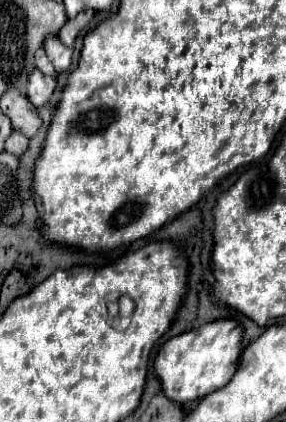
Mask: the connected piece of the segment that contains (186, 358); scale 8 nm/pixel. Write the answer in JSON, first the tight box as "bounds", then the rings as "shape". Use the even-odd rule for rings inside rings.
{"bounds":[155,319,243,405],"shape":[[[219,319],[165,341],[155,357],[155,375],[165,397],[179,405],[193,405],[203,395],[227,385],[241,355],[241,337],[243,327],[235,319]]]}

